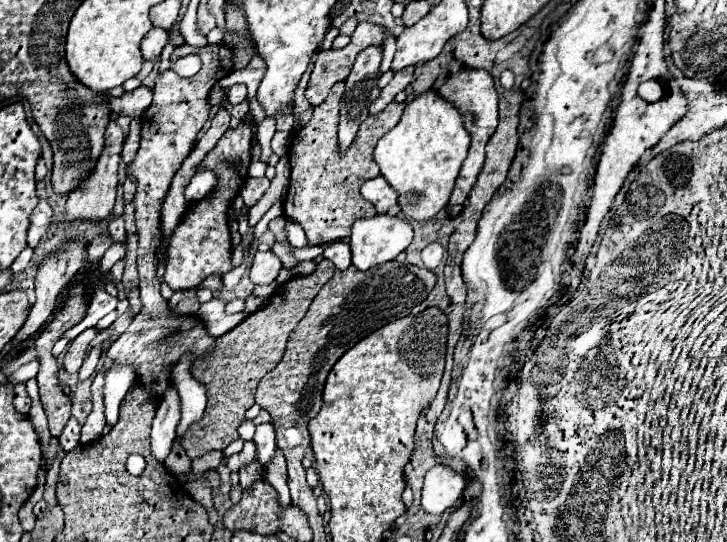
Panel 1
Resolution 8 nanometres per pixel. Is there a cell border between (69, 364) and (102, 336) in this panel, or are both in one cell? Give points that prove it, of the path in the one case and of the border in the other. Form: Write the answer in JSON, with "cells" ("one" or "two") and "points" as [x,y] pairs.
{"cells":"two","points":[[77,373],[80,371],[80,368],[82,367],[84,356],[86,355],[86,350],[89,346],[89,341],[94,337],[94,333]]}

